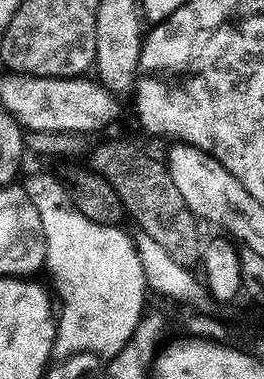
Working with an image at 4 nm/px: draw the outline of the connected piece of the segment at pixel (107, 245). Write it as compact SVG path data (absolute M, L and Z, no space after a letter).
M38 172L24 181L24 187L28 198L32 198L32 206L36 206L36 211L40 213L40 222L44 222L46 268L54 279L53 291L56 296L58 291L57 299L60 301L60 315L57 317L58 336L54 340L53 359L58 362L73 356L97 356L106 362L116 359L136 334L146 312L146 275L138 248L134 244L134 236L122 232L121 227L109 228L96 222L88 222L84 214L74 209L74 203L66 192L66 185L59 177L57 180L46 172Z

